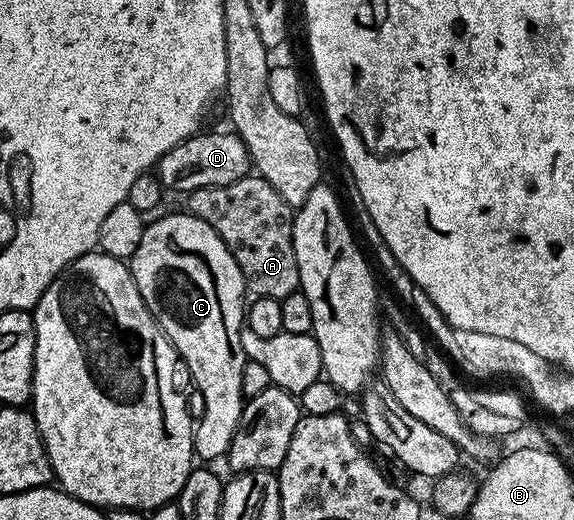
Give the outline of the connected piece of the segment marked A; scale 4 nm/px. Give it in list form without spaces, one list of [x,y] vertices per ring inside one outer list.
[[[246,175],[235,183],[196,189],[188,194],[187,201],[188,212],[206,221],[227,243],[227,251],[239,263],[246,294],[280,302],[300,290],[299,263],[293,246],[294,210],[271,183],[256,175]]]

